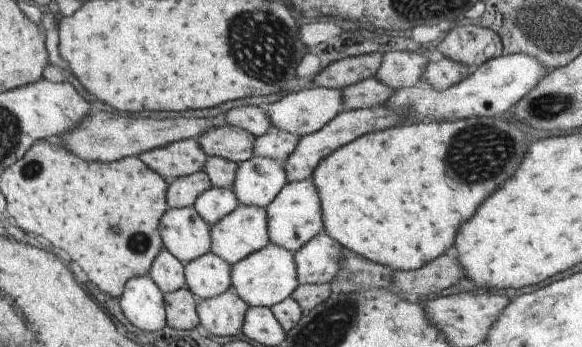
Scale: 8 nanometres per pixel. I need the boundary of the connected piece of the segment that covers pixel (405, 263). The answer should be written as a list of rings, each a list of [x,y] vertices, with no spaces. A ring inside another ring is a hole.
[[[495,116],[397,125],[360,136],[333,150],[313,170],[311,180],[321,197],[324,231],[345,250],[377,264],[396,271],[421,268],[447,253],[456,242],[459,226],[471,219],[495,188],[515,174],[532,142],[528,131]]]

